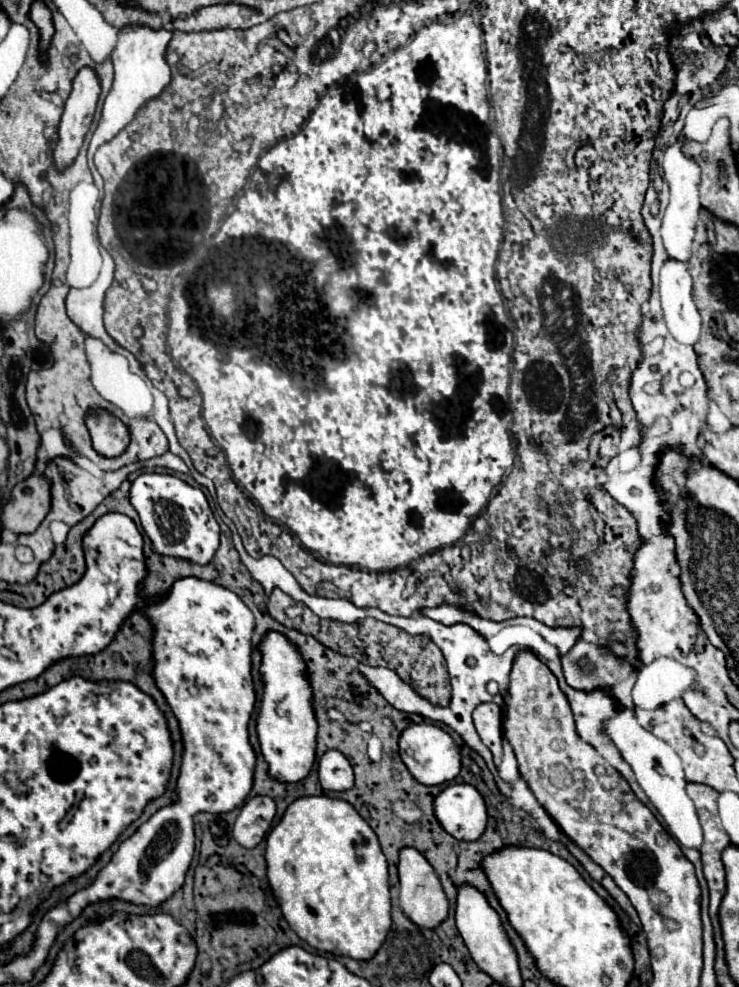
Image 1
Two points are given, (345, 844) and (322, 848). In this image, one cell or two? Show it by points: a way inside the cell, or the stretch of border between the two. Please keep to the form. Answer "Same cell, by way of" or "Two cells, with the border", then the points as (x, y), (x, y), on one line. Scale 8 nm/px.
Same cell, by way of (334, 843)

